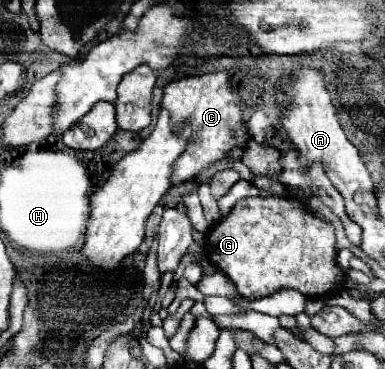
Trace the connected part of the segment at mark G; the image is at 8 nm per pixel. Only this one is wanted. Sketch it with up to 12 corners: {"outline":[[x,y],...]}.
{"outline":[[248,197],[208,231],[244,299],[340,291],[334,227]]}

